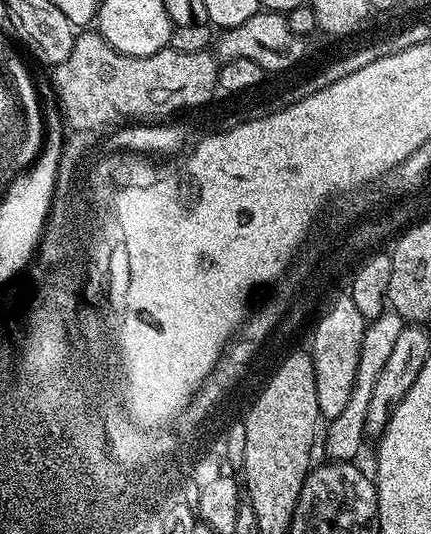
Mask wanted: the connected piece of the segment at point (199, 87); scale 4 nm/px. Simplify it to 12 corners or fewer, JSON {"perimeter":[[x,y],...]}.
{"perimeter":[[81,32],[54,65],[67,110],[152,116],[205,106],[209,50],[136,58]]}

